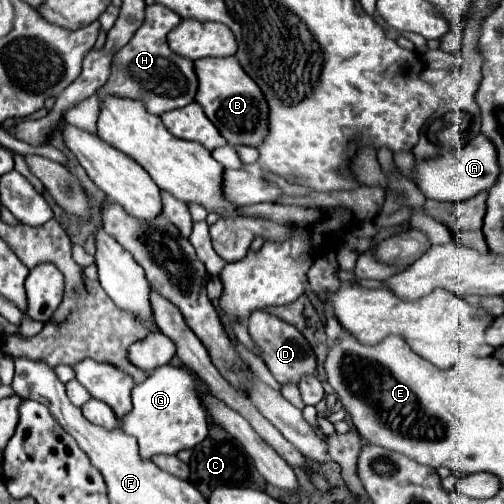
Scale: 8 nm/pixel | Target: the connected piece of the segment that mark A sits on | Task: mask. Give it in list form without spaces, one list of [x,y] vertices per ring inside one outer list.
[[[485,134],[475,136],[465,148],[439,156],[437,160],[415,162],[415,170],[417,170],[417,174],[415,174],[417,186],[425,194],[425,198],[449,200],[449,202],[461,202],[461,200],[469,200],[471,196],[481,194],[481,192],[489,192],[489,188],[497,182],[499,172],[501,172],[501,168],[497,164],[497,150]]]

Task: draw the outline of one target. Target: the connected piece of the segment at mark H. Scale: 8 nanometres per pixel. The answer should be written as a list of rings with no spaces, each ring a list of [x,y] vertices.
[[[153,4],[145,8],[145,24],[135,32],[131,42],[117,52],[113,58],[113,70],[107,84],[99,90],[101,98],[105,94],[119,94],[125,98],[143,100],[151,114],[163,114],[175,108],[183,108],[195,100],[197,76],[193,72],[193,62],[177,56],[167,46],[167,34],[181,22],[181,18],[165,6]]]

